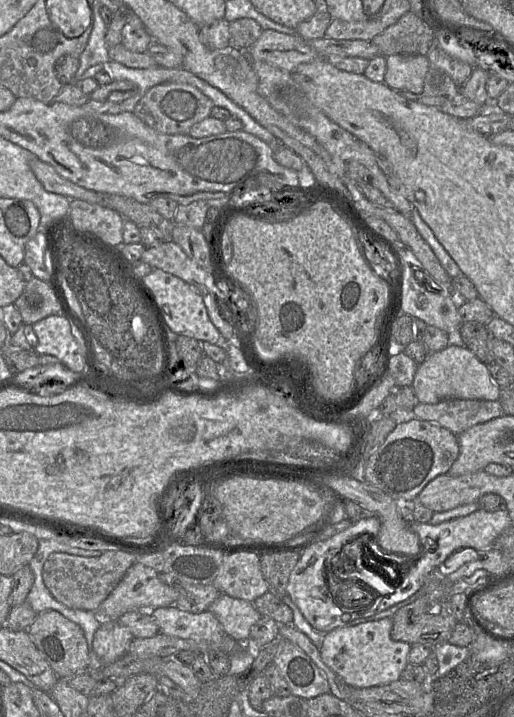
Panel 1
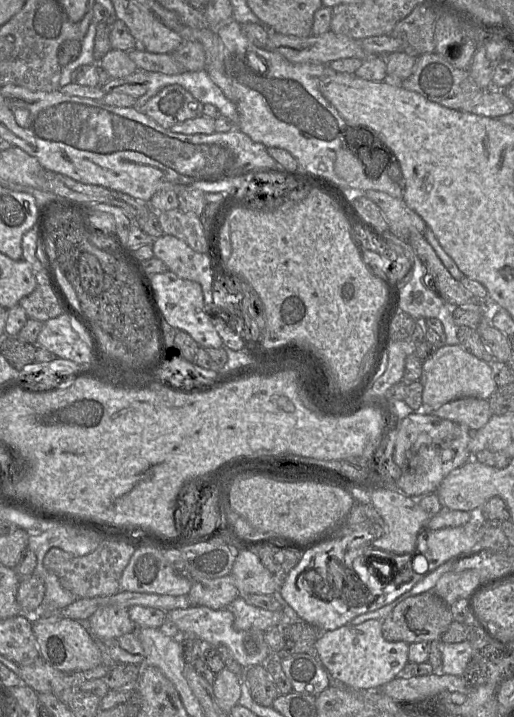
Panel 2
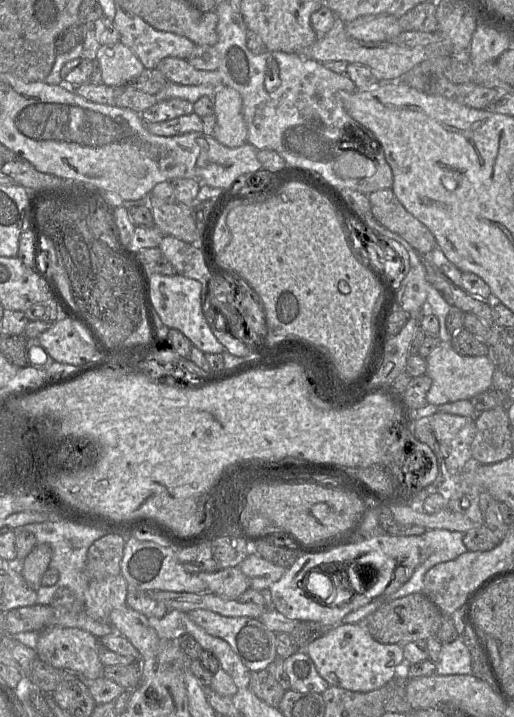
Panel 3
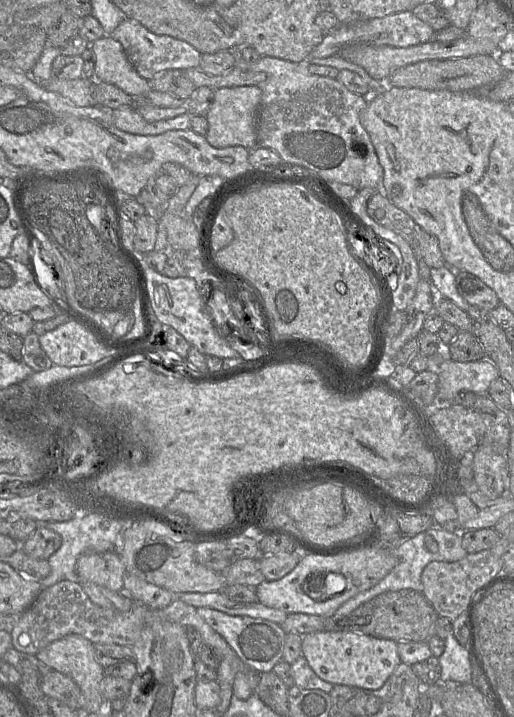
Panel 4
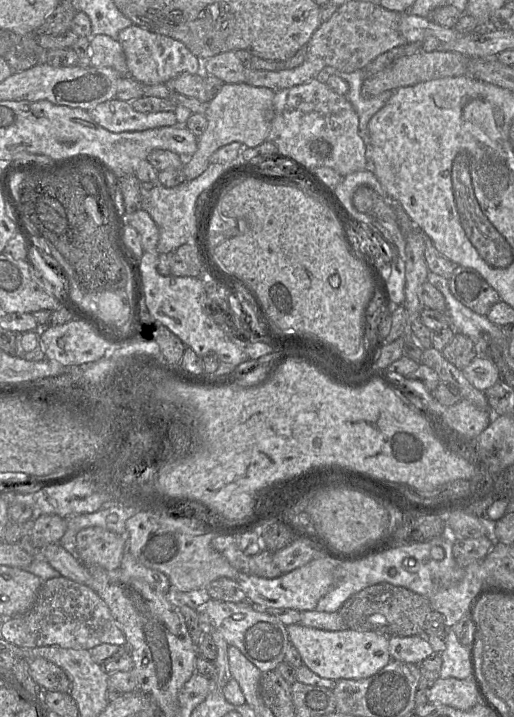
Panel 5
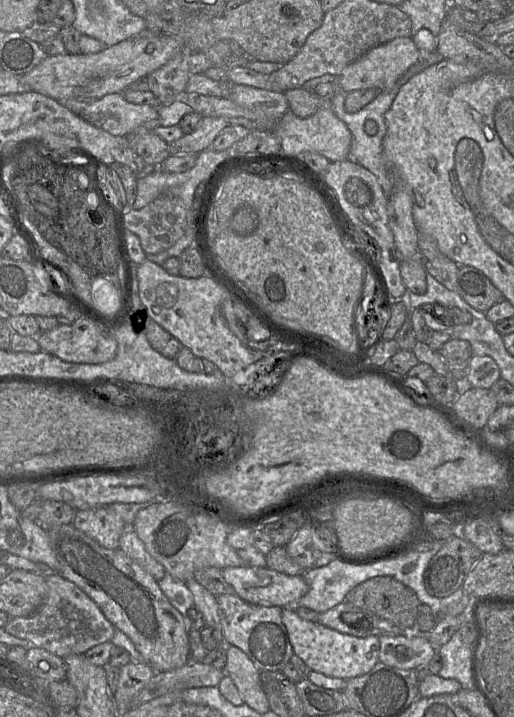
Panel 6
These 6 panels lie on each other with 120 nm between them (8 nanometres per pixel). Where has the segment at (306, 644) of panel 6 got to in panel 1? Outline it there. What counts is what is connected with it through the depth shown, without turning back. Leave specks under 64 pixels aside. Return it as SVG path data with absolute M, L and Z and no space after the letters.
M386 617L326 633L319 649L323 662L353 688L382 686L401 679L411 645L391 639L392 623L392 617Z

